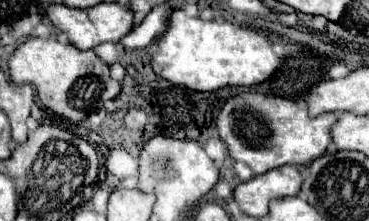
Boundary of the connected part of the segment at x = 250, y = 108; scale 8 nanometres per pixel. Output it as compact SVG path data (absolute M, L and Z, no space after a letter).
M244 92L228 98L216 120L218 134L226 142L230 156L248 164L254 174L264 174L284 164L310 164L330 146L330 130L336 122L338 114L322 114L310 118L308 110L298 106L294 100L258 92Z

